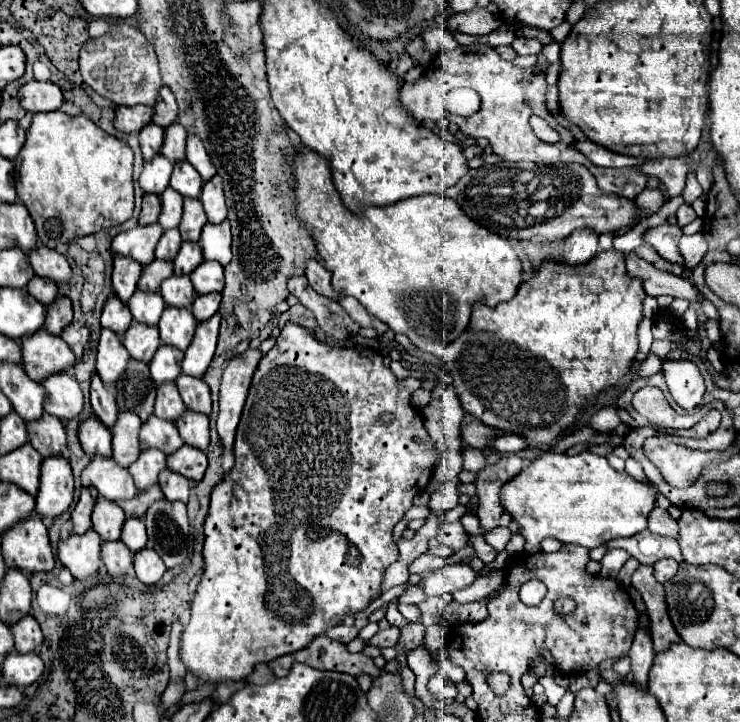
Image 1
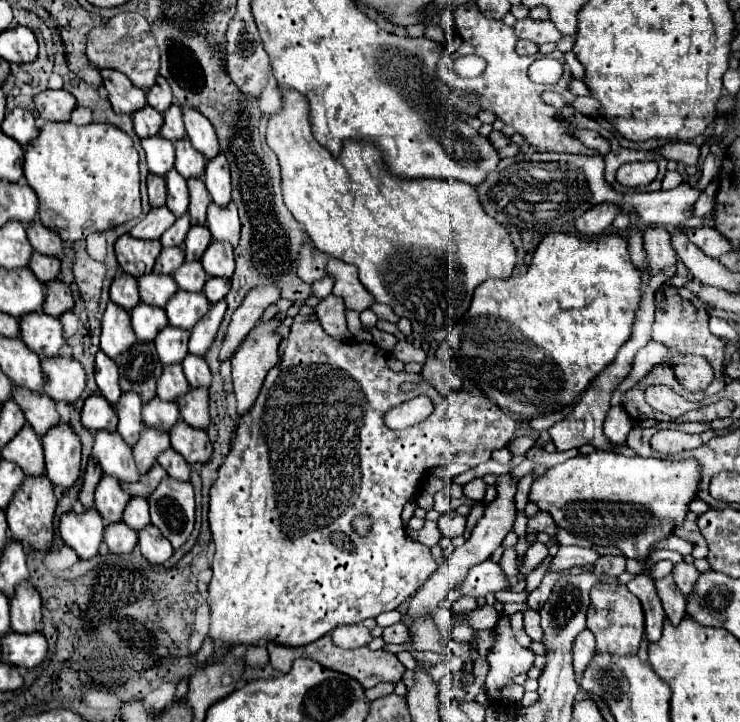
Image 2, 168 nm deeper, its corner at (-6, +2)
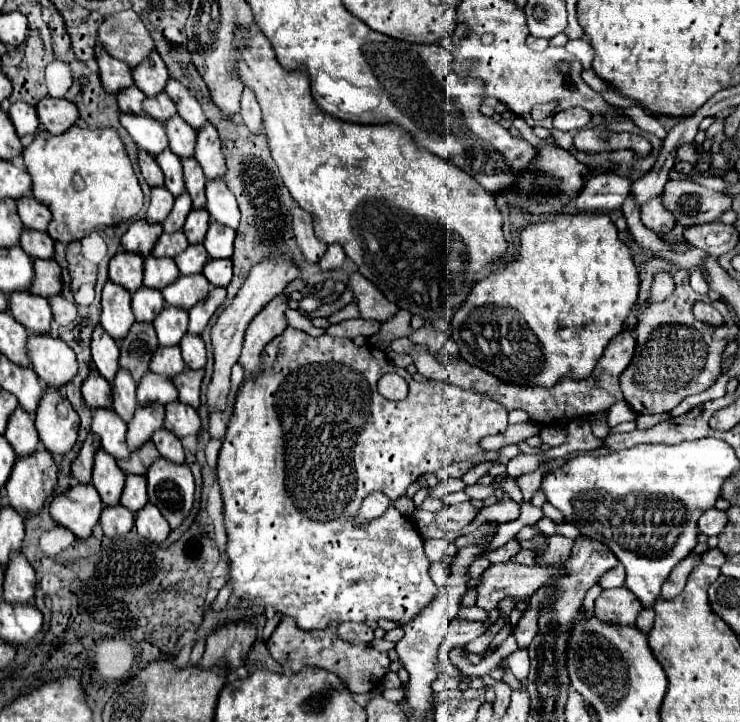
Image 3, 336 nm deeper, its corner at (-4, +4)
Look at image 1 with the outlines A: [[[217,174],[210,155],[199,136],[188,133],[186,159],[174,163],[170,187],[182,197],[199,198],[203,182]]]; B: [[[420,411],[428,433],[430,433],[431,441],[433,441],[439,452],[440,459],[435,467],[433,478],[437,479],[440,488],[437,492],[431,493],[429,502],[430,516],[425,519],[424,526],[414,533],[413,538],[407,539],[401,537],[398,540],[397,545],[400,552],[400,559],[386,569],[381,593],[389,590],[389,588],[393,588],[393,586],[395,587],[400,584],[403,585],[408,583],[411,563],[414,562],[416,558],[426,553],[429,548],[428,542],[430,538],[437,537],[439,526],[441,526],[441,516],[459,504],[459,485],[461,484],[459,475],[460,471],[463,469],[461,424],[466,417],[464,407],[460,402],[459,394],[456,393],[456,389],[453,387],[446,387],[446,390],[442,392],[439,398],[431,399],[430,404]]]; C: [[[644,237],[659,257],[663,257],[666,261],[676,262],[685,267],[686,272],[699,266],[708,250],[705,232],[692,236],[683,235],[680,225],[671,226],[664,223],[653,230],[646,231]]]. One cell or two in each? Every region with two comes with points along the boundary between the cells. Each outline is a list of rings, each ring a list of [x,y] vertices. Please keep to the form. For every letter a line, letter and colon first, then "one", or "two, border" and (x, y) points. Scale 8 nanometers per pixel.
A: two, border (186, 158), (196, 170), (203, 181)
B: one
C: two, border (683, 235), (678, 240), (678, 251), (685, 266)

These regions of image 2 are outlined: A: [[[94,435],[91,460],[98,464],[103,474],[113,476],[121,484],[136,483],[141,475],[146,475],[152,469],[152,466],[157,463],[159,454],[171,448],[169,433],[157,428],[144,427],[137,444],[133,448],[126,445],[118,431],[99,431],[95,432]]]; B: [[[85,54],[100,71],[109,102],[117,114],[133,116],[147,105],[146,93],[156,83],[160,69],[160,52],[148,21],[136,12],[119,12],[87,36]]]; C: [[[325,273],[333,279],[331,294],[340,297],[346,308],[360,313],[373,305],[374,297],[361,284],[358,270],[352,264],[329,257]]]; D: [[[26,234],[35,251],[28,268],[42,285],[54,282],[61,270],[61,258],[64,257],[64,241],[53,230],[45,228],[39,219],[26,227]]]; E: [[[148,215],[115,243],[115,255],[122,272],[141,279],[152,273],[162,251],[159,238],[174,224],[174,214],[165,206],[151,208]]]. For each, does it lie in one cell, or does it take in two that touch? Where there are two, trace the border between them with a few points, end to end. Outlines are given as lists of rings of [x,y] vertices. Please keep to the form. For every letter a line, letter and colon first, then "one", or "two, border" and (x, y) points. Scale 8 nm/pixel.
A: two, border (132, 448), (133, 460), (140, 475)
B: two, border (100, 71), (103, 68), (117, 69), (133, 85), (146, 91)
C: one
D: two, border (35, 252), (53, 256), (60, 260)
E: two, border (126, 233), (137, 239), (158, 239)

